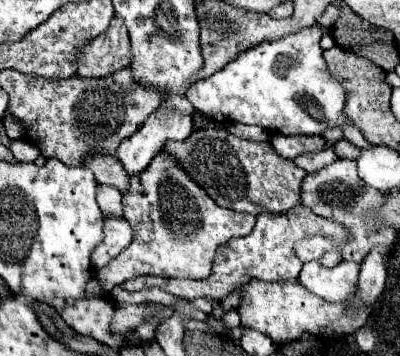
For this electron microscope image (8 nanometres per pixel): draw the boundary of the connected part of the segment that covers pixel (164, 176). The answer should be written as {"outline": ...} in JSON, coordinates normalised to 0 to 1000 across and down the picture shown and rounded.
{"outline":[[[395,427],[370,472],[340,494],[325,500],[325,534],[305,551],[305,584],[310,584],[310,612],[325,624],[335,663],[320,697],[310,697],[270,747],[240,758],[240,775],[225,787],[230,798],[215,803],[215,820],[230,826],[260,826],[275,820],[285,803],[355,775],[355,770],[380,770],[380,775],[410,775],[410,781],[520,781],[525,753],[530,753],[530,725],[545,697],[545,685],[570,680],[575,669],[590,663],[615,663],[630,652],[640,612],[630,601],[600,601],[570,584],[550,584],[465,483],[460,472],[440,455],[435,438],[420,427]]]}

